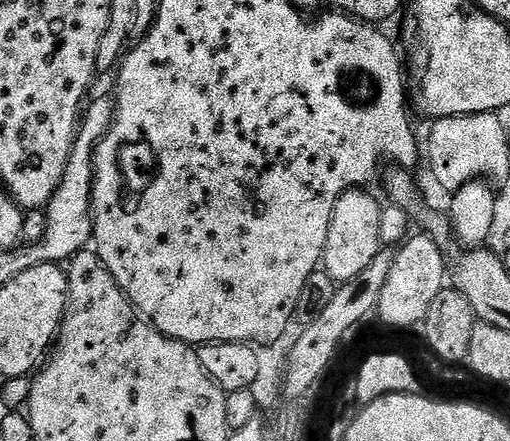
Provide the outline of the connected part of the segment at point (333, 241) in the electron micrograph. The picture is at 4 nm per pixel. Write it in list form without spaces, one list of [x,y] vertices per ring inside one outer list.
[[[349,189],[336,203],[336,211],[332,215],[332,227],[328,227],[328,243],[322,252],[324,272],[335,283],[345,283],[352,280],[383,248],[380,239],[380,219],[383,206],[372,194],[362,189]]]

